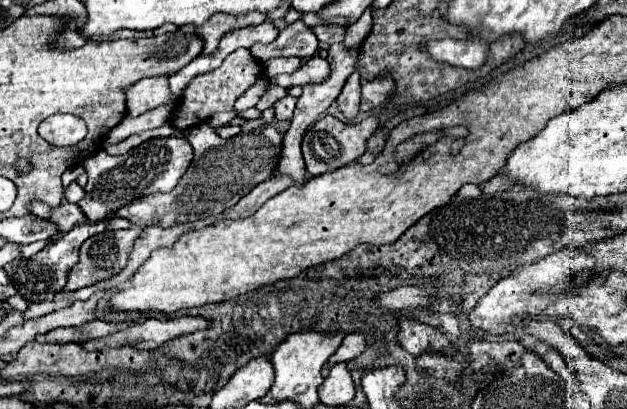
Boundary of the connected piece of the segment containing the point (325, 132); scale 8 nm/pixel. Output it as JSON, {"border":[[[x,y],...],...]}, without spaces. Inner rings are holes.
{"border":[[[326,114],[322,116],[310,130],[306,130],[304,140],[302,140],[302,154],[304,154],[304,162],[306,162],[306,170],[312,176],[320,176],[324,172],[334,172],[350,162],[354,162],[356,158],[360,158],[366,150],[366,140],[368,136],[378,128],[378,116],[368,116],[362,122],[356,124],[344,124],[342,120]],[[332,138],[336,140],[338,146],[332,146]]]}

